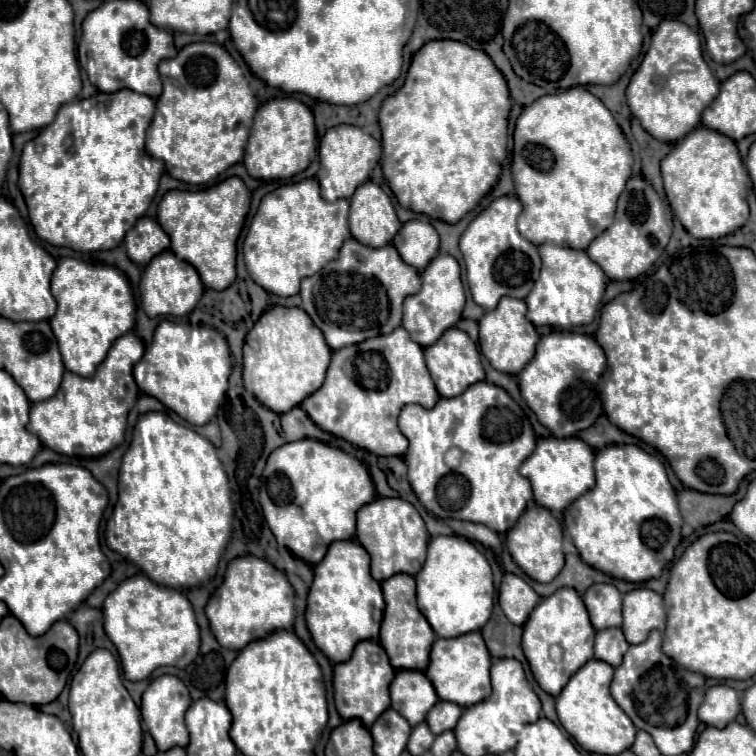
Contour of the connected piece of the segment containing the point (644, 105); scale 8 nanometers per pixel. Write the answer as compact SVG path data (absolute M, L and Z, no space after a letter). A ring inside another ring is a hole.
M661 21L661 25L653 31L649 51L645 53L639 69L635 71L635 75L631 77L631 83L627 87L629 109L641 121L643 129L659 141L675 143L701 123L703 109L709 105L709 101L713 101L713 97L717 97L717 93L719 93L719 81L715 81L711 69L707 67L707 63L703 59L701 35L681 21ZM679 63L681 63L681 67L689 67L689 73L683 73L683 71L679 73L675 69L675 67L679 67Z

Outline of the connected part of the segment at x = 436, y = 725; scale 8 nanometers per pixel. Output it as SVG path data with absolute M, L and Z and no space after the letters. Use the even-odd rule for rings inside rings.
M439 701L429 713L427 713L427 725L429 729L433 729L433 733L443 733L445 729L455 729L459 717L461 717L463 709L459 705L447 703L447 701Z

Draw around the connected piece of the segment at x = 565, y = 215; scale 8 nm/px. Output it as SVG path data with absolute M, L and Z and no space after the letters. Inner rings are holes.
M573 87L555 95L545 95L541 99L537 99L533 105L527 105L523 109L523 113L519 115L519 119L515 121L515 149L513 149L513 163L511 163L511 173L513 173L513 183L515 183L515 193L523 203L523 213L518 218L517 226L519 233L531 241L533 245L543 245L543 243L551 243L551 245L565 245L571 249L587 249L589 243L599 237L611 223L615 217L615 207L617 207L617 199L625 189L625 183L631 175L631 167L633 167L633 155L631 155L631 147L621 131L621 127L617 125L617 121L613 119L611 111L601 103L601 99L597 99L595 95L591 95L587 89L583 87Z

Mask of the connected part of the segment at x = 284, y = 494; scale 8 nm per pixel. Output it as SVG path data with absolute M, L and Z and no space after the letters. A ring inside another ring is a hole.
M301 439L301 441L293 441L289 445L277 447L269 455L267 467L265 467L261 479L263 479L263 485L261 485L259 499L261 499L263 515L265 515L269 529L273 531L273 535L281 547L287 547L295 557L303 559L309 565L317 565L325 557L327 547L333 541L355 537L355 513L363 505L367 505L369 501L375 499L373 481L371 481L365 465L359 459L355 459L353 455L349 455L341 449L329 447L315 439Z

